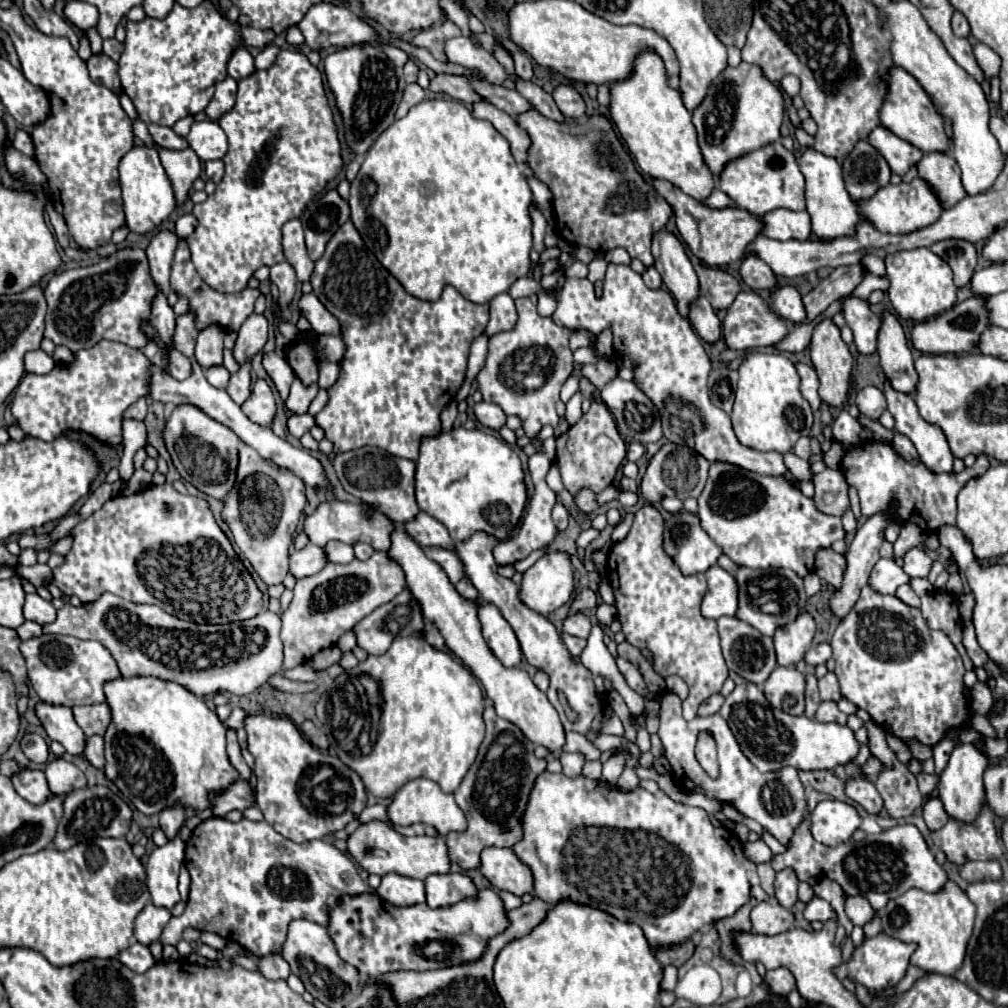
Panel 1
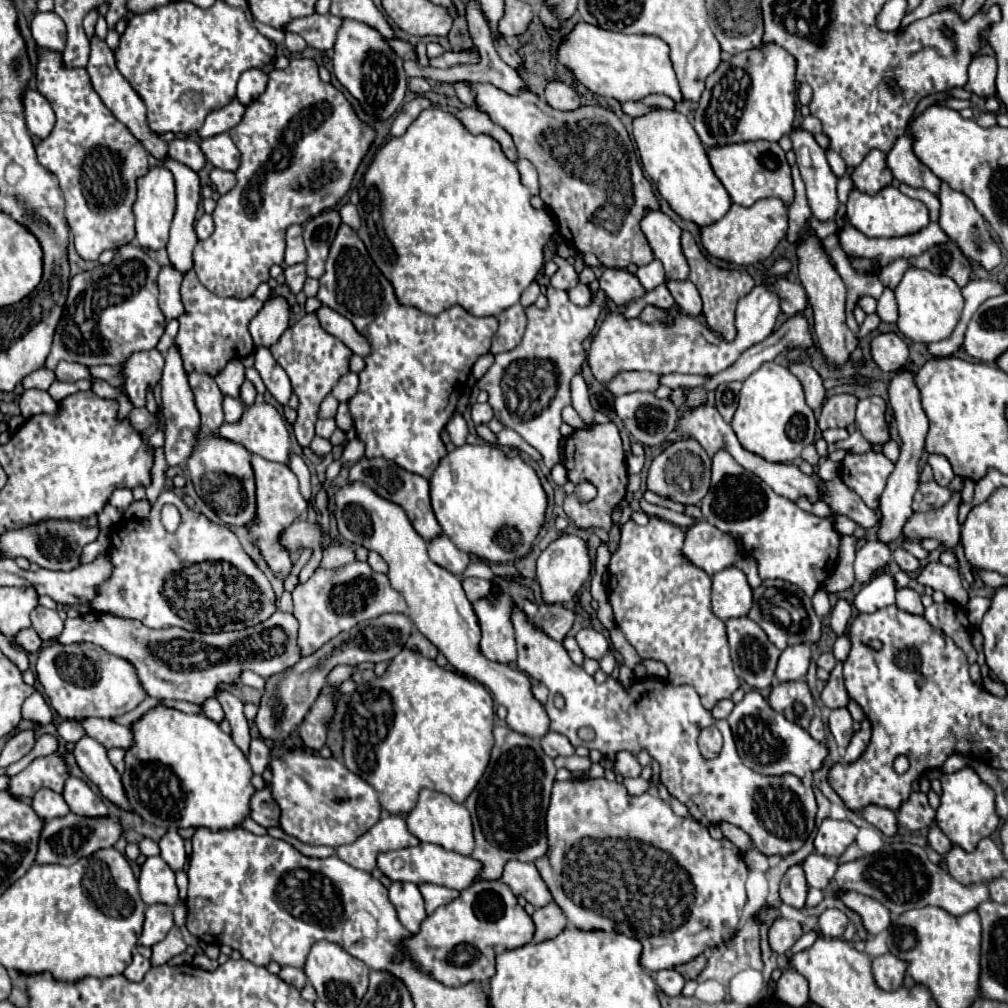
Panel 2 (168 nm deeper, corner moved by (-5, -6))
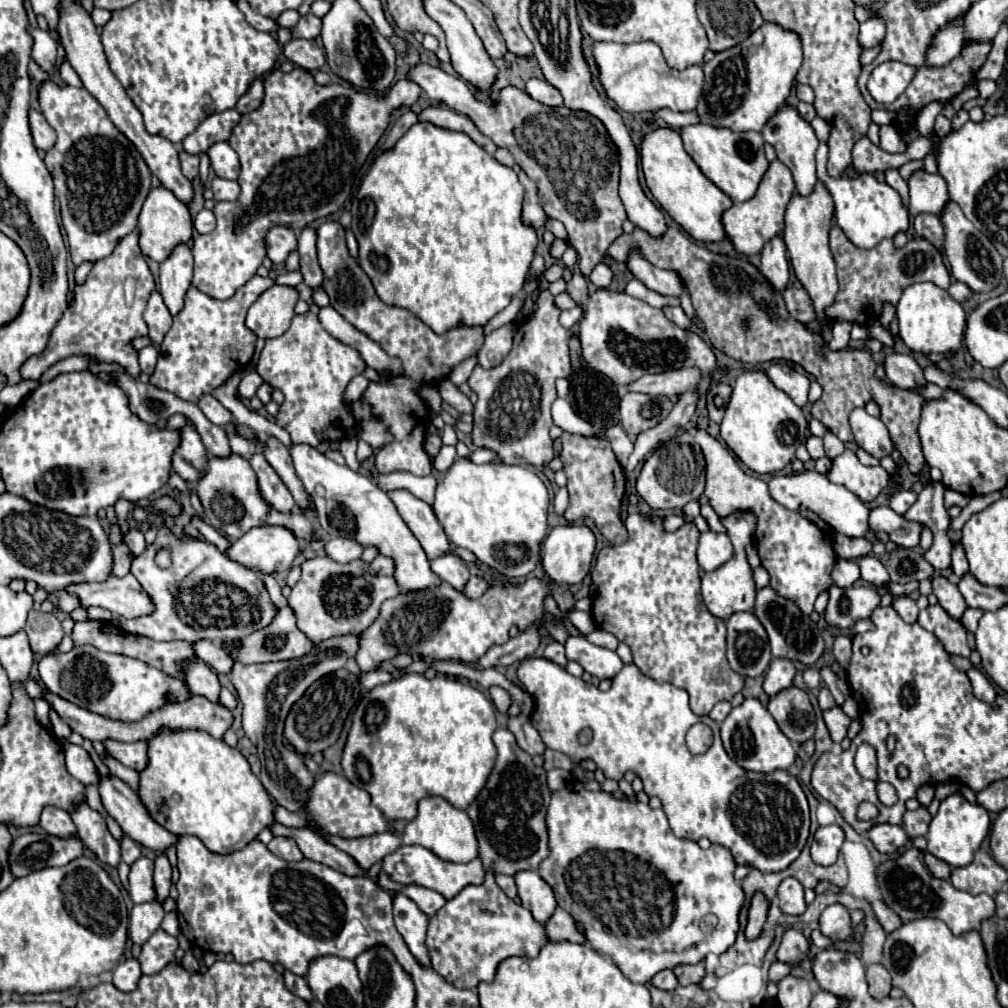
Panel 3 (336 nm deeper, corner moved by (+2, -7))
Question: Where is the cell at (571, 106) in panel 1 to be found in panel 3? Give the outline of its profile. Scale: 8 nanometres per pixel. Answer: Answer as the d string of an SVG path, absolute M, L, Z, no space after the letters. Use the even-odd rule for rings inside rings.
M538 78L528 80L528 84L526 84L526 92L528 92L534 100L538 100L538 102L550 106L550 108L558 108L558 106L564 104L564 102L562 102L562 94L560 94L560 90L554 88L552 84L548 84L546 80L538 80Z

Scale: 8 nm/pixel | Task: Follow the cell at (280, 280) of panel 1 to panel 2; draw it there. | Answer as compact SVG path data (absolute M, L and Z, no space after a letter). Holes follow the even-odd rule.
M305 263L285 267L285 279L287 279L287 285L291 287L291 291L293 291L293 293L301 291L301 289L303 289L303 283L305 283L305 279L307 279Z

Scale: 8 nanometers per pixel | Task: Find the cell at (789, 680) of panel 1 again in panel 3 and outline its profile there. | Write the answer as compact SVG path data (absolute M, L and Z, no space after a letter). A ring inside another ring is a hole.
M796 686L780 690L768 702L768 712L778 722L780 730L794 742L800 744L814 736L816 716L808 700L808 694Z

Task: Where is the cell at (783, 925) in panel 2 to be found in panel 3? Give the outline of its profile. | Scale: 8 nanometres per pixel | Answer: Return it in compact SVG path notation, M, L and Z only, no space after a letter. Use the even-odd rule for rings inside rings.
M788 928L780 940L776 958L780 962L798 962L798 956L804 954L806 950L808 950L808 940L804 938L804 934L794 928Z

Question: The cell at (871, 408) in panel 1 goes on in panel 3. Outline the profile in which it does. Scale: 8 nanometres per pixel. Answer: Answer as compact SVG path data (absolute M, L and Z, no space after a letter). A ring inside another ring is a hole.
M856 408L850 414L850 426L852 426L856 444L860 448L864 448L868 454L872 454L876 458L892 454L894 446L892 446L888 428L884 426L884 422L880 418L870 416L864 408Z

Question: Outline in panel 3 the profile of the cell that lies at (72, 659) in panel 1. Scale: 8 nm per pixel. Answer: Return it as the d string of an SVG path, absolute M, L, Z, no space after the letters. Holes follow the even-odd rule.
M74 646L70 652L50 652L38 662L38 672L40 680L52 694L58 694L68 702L78 704L80 708L114 720L140 720L148 712L164 706L168 702L166 694L174 694L174 702L192 696L180 680L172 680L164 672L146 666L140 660L100 652L92 646Z

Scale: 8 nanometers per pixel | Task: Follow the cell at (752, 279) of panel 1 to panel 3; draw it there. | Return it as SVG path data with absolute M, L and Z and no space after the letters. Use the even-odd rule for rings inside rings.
M786 288L784 290L784 302L786 302L786 310L792 318L796 318L802 324L808 324L816 318L816 314L812 312L812 300L808 298L808 294L802 288Z

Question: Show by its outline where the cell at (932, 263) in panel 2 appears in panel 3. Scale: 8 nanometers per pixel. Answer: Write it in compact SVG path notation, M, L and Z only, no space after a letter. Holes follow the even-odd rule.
M834 226L830 230L830 250L834 252L838 284L840 284L840 290L836 294L836 304L828 308L828 316L832 316L832 320L848 320L862 326L870 326L880 318L882 304L886 300L896 304L900 292L908 284L934 282L936 286L946 290L952 280L940 250L924 238L914 238L904 248L894 248L888 240L882 240L874 248L862 250L854 246L838 226Z

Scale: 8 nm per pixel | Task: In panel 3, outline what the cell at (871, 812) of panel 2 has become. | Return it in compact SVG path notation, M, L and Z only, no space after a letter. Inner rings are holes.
M876 824L868 830L868 838L874 842L874 846L882 852L882 854L890 854L896 852L898 848L902 848L908 840L906 832L902 830L902 826L894 826L894 824Z

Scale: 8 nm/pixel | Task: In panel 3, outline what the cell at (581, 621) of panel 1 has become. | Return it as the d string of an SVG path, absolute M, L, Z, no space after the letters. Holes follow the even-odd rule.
M570 636L566 640L566 656L598 678L614 678L624 666L614 650L596 646L586 636Z

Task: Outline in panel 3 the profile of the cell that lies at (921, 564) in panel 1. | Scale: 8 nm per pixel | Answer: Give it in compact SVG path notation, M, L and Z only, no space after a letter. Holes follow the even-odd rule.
M934 576L934 578L932 578L932 592L934 592L934 596L938 598L938 604L940 604L948 614L952 614L952 618L956 618L956 620L962 618L962 614L964 614L964 610L966 610L966 600L964 600L964 596L960 594L958 586L950 584L948 578L944 578L944 576Z

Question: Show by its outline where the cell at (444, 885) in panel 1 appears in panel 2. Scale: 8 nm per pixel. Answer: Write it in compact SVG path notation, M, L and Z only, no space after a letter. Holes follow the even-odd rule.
M429 883L419 885L419 891L421 891L423 899L425 899L425 907L427 907L427 913L429 913L429 915L431 915L437 907L451 903L451 901L457 899L457 895L459 895L455 889L447 889L447 887L439 887L439 885L429 885Z

